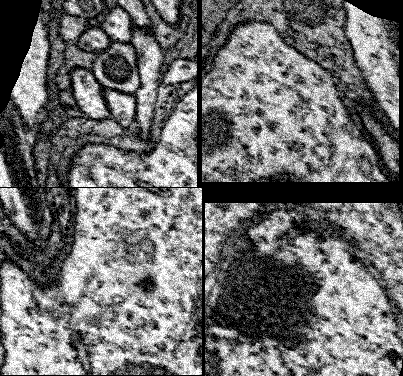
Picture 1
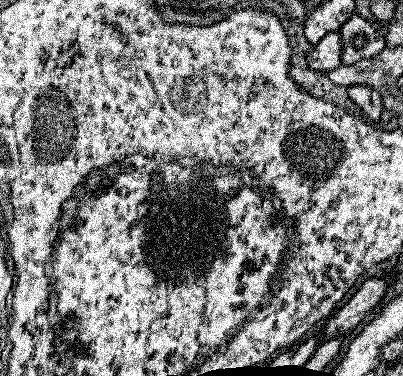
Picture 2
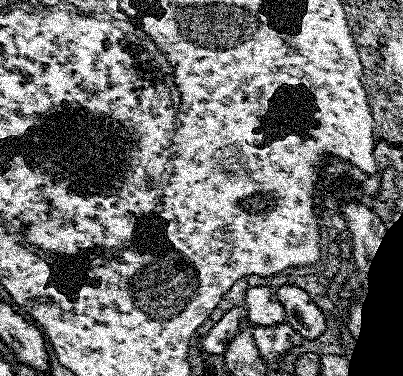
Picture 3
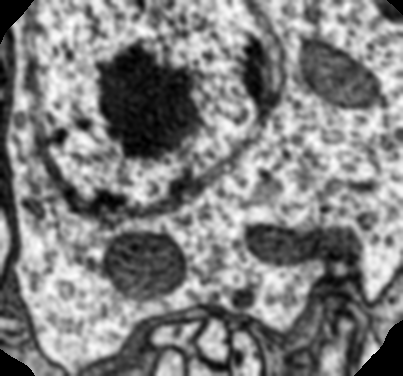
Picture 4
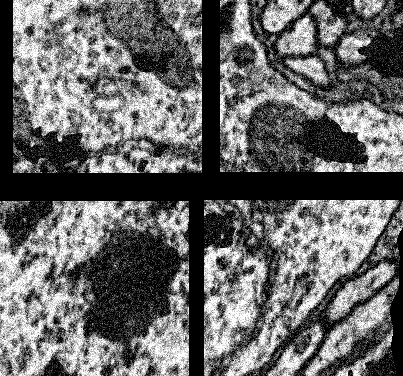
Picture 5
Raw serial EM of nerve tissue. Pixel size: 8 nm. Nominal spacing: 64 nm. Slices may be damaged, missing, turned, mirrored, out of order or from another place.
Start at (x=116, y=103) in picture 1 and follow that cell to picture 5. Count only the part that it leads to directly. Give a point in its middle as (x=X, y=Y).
(x=302, y=37)

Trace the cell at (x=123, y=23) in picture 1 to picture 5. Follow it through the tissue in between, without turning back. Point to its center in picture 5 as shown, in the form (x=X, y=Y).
(x=373, y=0)

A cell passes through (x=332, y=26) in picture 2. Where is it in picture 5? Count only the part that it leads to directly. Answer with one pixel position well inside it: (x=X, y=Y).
(x=283, y=8)

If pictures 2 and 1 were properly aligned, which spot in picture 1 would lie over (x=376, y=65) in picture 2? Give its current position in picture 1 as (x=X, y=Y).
(x=140, y=54)

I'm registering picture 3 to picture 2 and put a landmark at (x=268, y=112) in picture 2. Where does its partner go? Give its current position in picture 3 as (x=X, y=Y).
(x=205, y=240)

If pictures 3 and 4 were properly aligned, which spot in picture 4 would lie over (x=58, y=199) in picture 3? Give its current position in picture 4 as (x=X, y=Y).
(x=101, y=130)

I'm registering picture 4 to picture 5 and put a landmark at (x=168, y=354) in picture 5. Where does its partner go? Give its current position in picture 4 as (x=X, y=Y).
(x=67, y=87)

